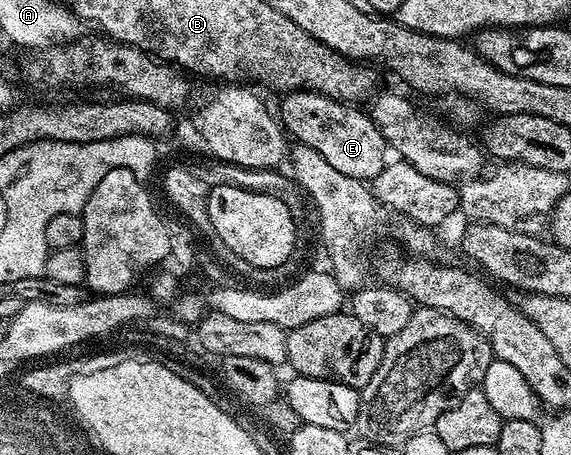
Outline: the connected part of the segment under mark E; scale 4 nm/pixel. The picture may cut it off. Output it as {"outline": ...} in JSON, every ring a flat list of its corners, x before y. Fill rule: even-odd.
{"outline":[[292,91,281,101,284,102,280,105,278,117,282,125,296,136,299,144,318,151,318,155,322,155,322,159,326,159,335,170,365,183,384,170,386,142,367,112,359,113,356,110,359,108,351,104,311,91]]}

